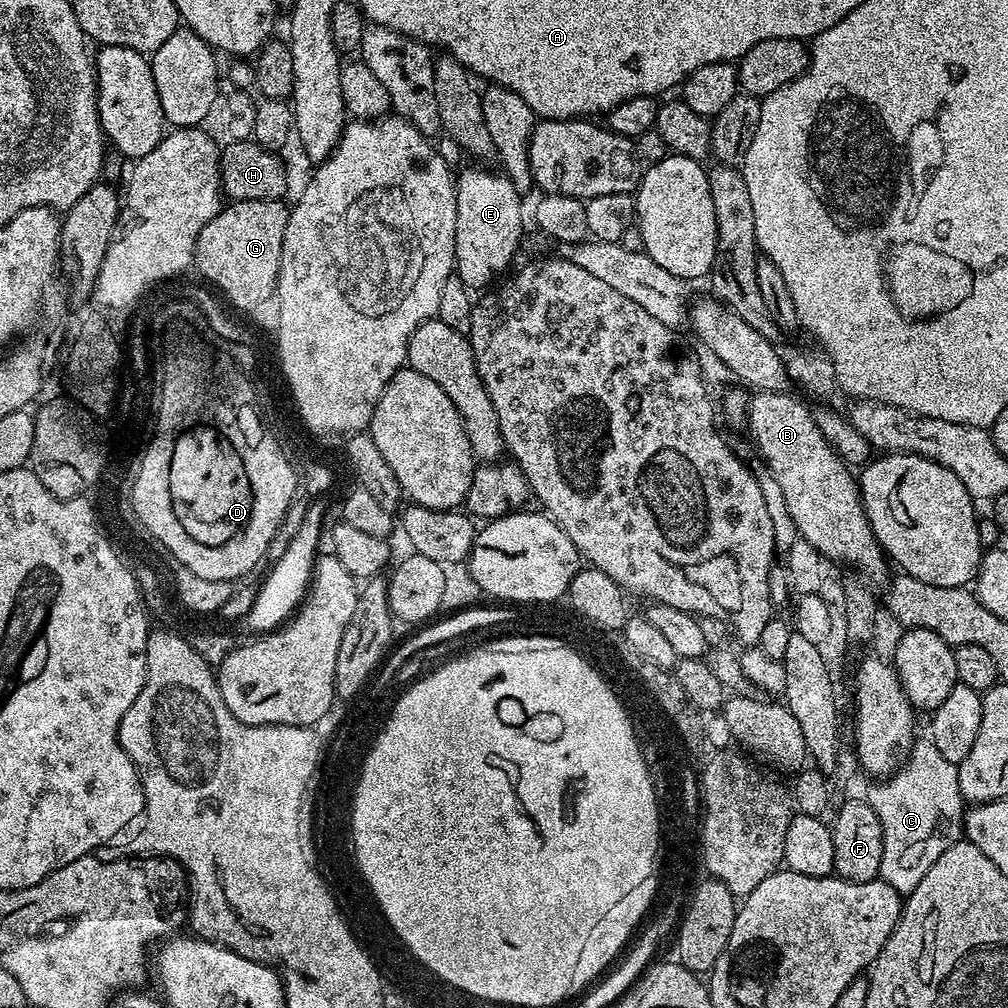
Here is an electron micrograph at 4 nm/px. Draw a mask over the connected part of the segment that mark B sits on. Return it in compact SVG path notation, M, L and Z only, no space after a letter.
M756 392L749 399L746 428L752 431L756 439L754 448L760 451L759 459L767 465L769 474L782 486L785 495L786 510L799 532L799 539L805 540L816 551L837 565L846 564L849 569L860 569L875 577L886 565L884 549L881 548L876 535L864 513L864 501L860 499L860 486L855 475L850 473L849 465L841 460L839 454L826 442L818 430L810 408L800 400L795 400L788 392Z

